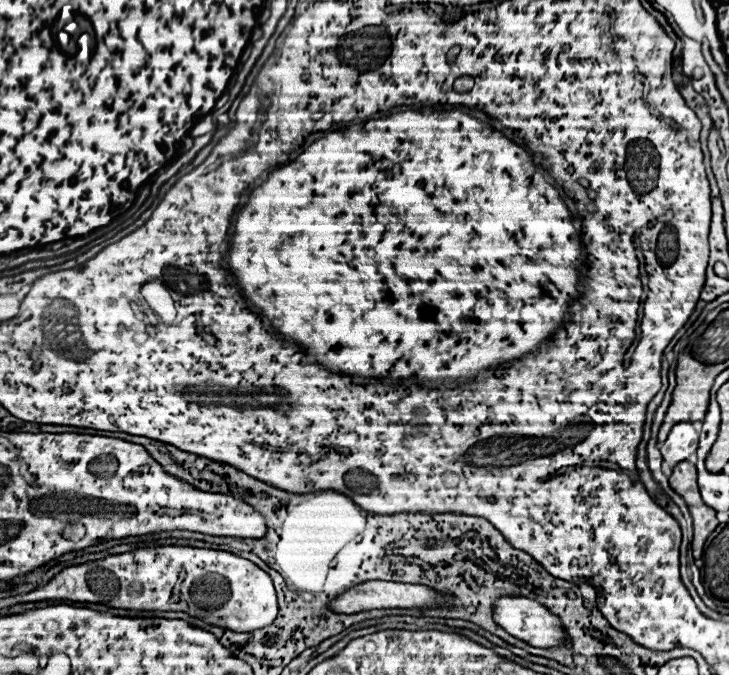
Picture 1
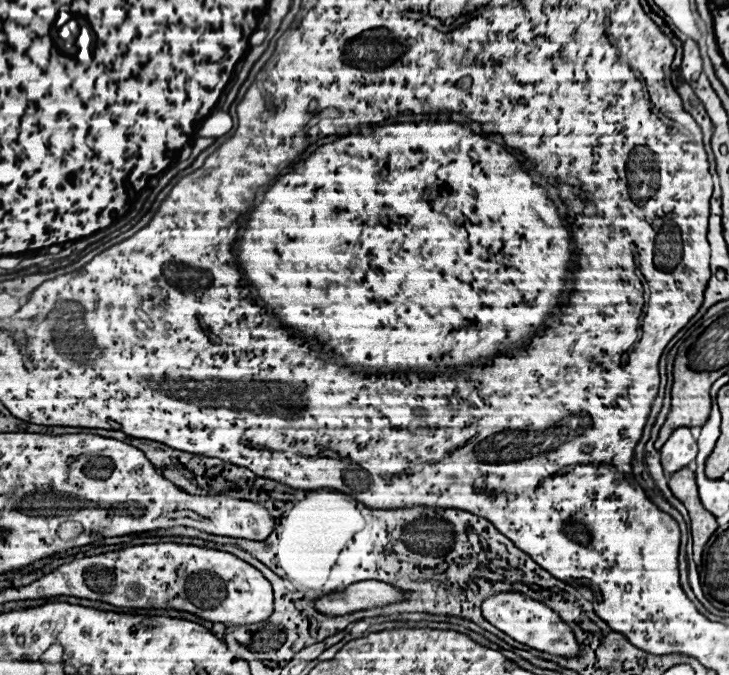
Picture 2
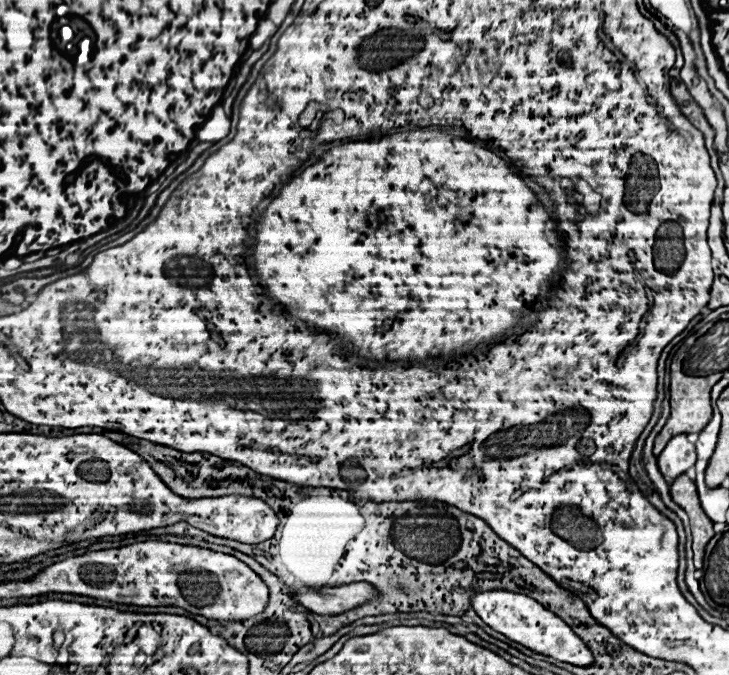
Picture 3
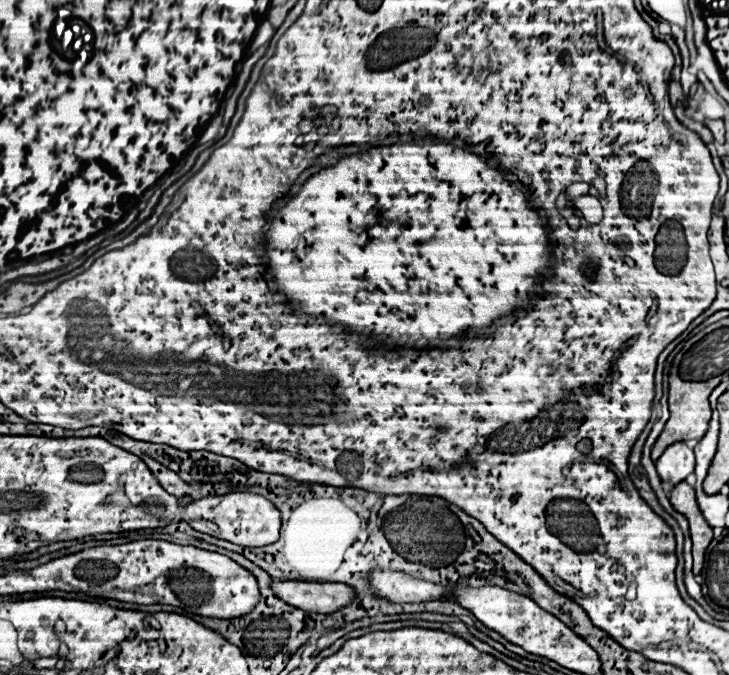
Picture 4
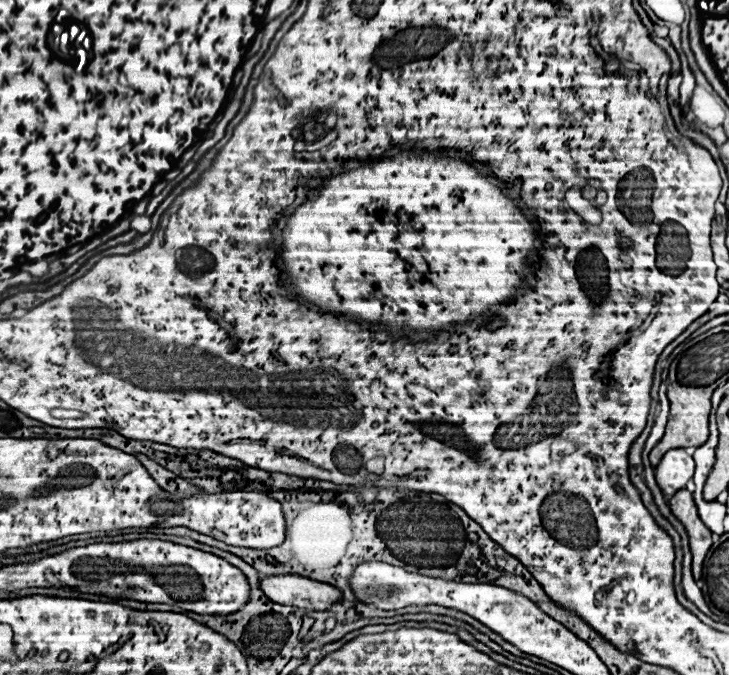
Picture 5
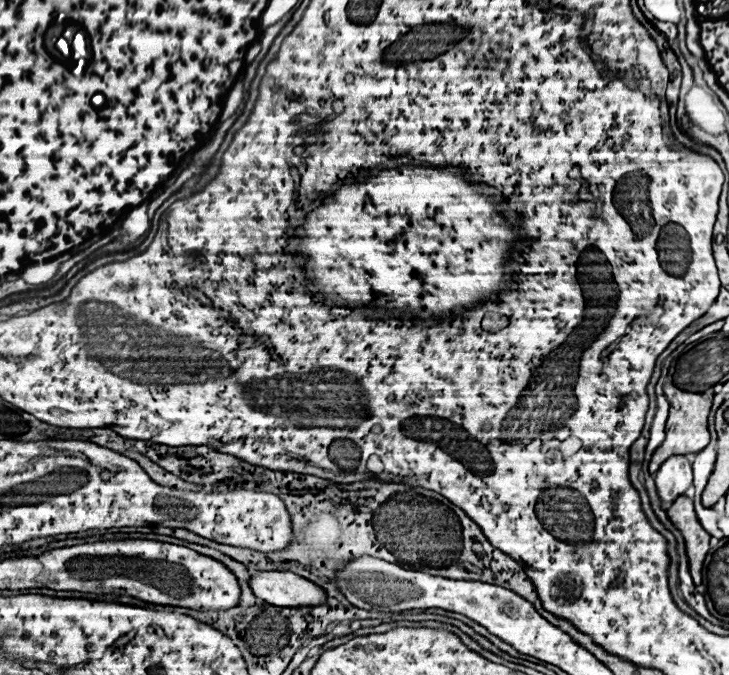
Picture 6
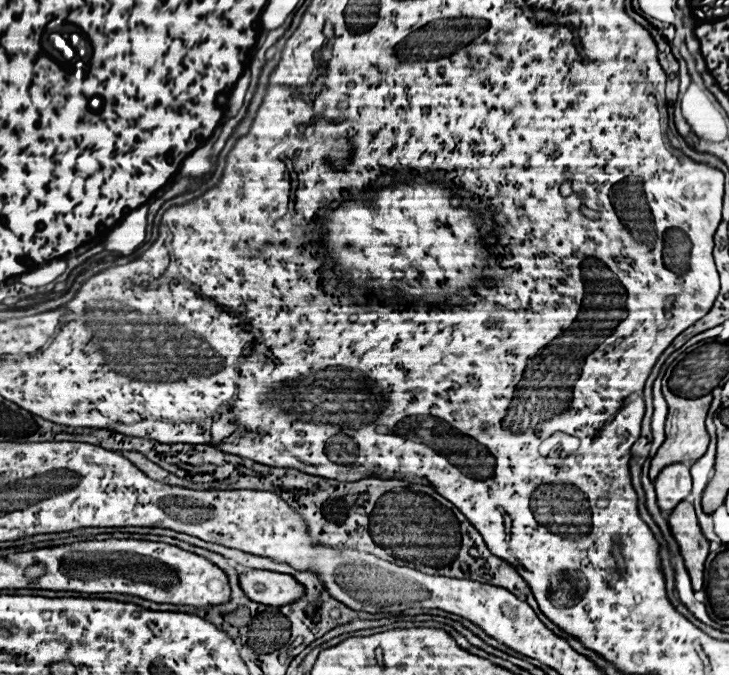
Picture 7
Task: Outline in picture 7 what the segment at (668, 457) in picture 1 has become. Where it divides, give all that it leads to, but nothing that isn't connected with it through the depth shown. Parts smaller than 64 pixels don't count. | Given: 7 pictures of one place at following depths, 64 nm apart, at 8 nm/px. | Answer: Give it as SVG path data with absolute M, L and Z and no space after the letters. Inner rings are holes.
M676 462L676 464L664 466L654 484L656 484L658 506L662 514L668 516L672 508L678 504L678 500L684 500L692 488L692 476L690 476L688 464Z

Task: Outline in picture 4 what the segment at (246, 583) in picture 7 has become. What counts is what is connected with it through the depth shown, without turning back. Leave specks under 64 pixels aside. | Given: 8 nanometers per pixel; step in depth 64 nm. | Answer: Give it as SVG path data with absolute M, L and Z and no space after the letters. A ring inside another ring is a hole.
M276 582L272 584L276 596L288 604L318 614L332 614L356 600L356 592L348 584L308 584L308 582Z

